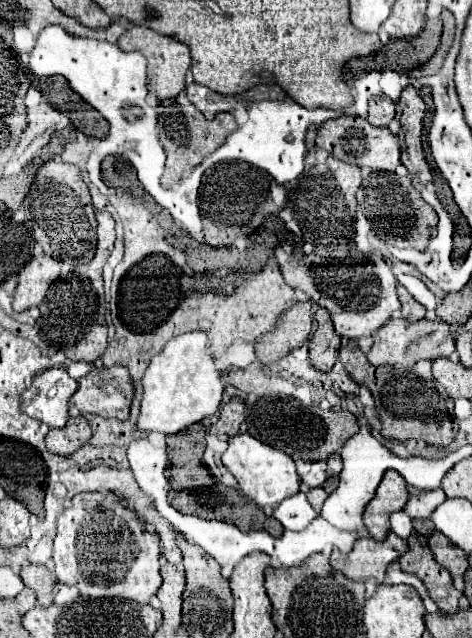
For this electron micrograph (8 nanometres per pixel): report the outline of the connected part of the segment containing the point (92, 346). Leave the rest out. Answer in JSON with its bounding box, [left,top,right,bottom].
[38,211,114,365]

